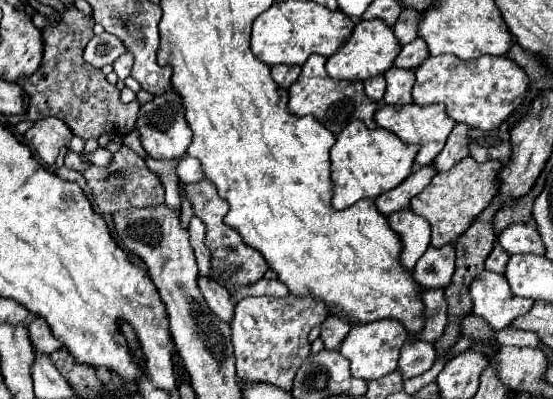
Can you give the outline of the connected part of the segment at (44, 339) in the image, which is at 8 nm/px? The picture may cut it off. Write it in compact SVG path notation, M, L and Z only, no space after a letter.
M35 317L31 323L31 343L37 351L45 351L45 353L53 353L63 347L63 343L53 337L53 333L43 317Z

